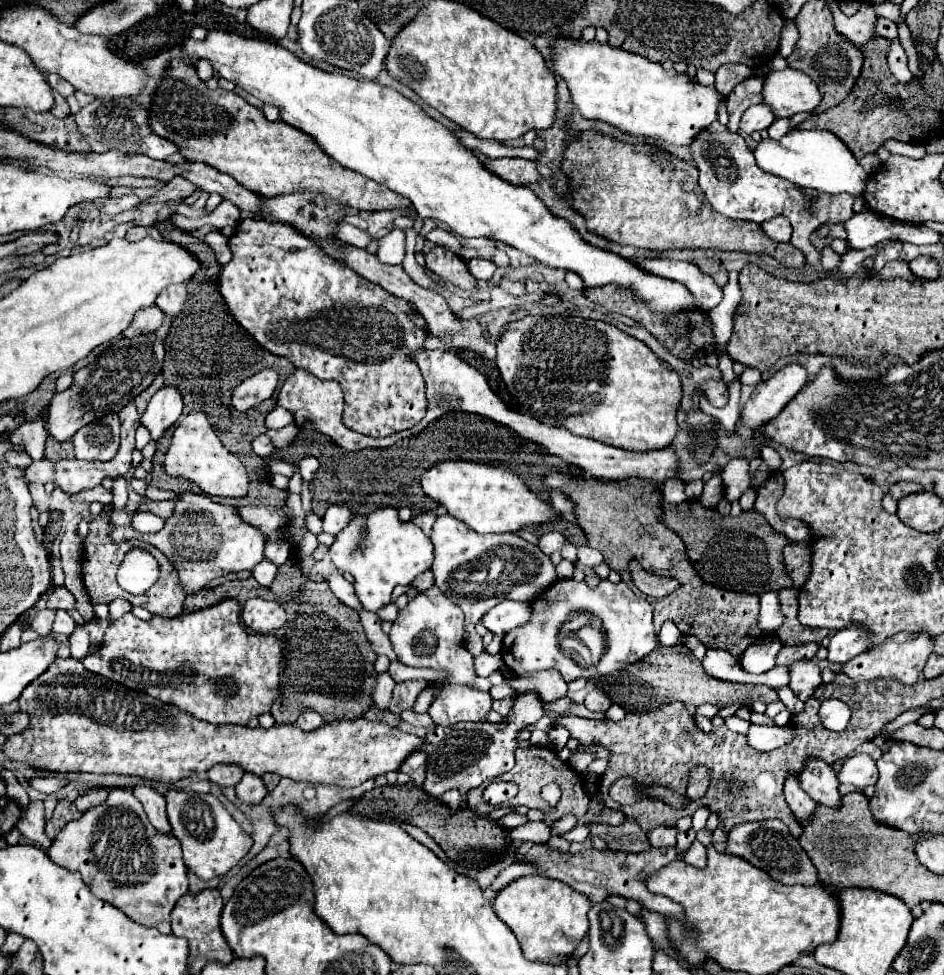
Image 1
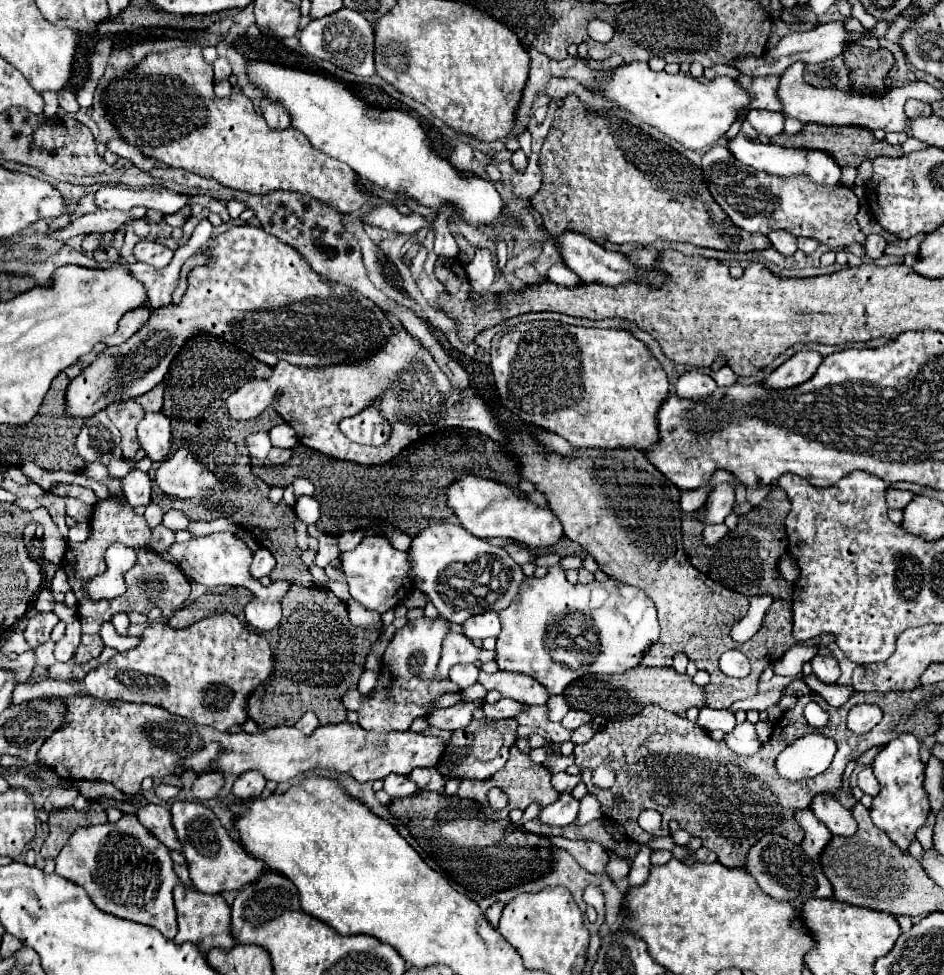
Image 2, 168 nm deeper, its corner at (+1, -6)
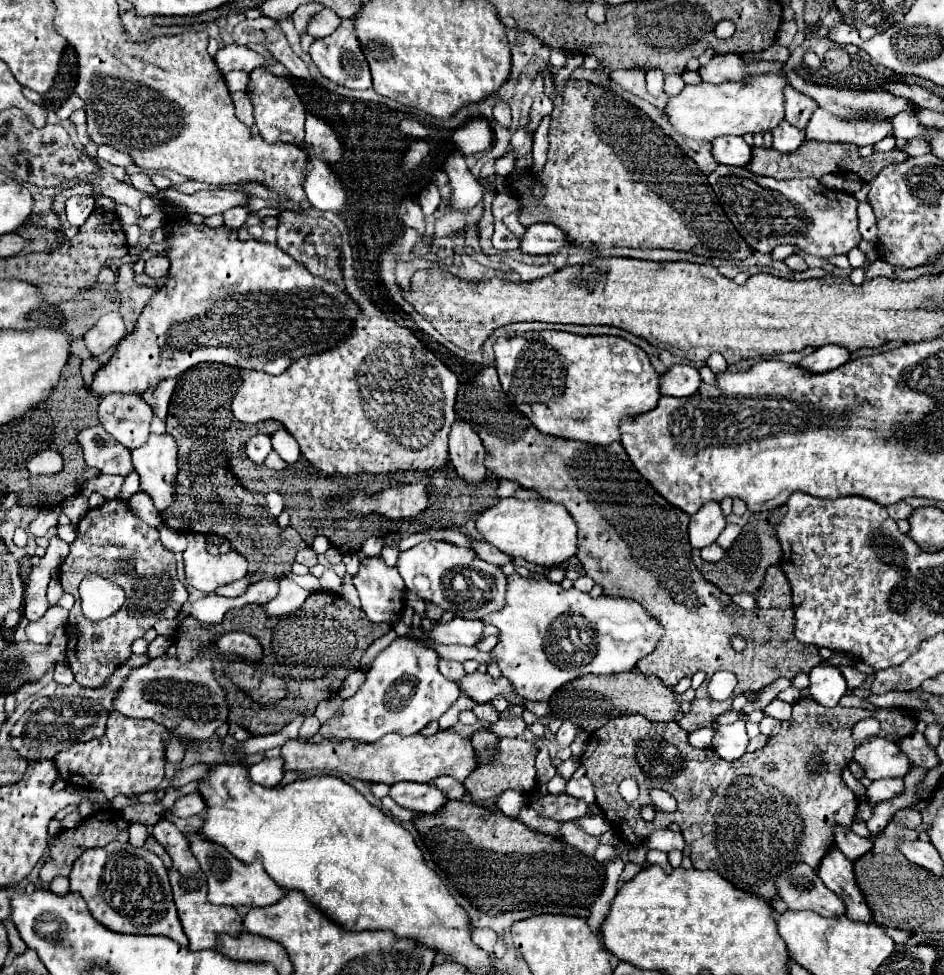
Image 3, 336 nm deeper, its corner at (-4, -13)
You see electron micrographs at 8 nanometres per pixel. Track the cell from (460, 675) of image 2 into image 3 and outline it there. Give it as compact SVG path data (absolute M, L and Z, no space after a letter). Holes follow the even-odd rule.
M440 659L440 673L444 673L446 679L454 681L454 683L460 683L464 677L466 677L466 671L462 667L462 663L458 661L446 661L446 659Z

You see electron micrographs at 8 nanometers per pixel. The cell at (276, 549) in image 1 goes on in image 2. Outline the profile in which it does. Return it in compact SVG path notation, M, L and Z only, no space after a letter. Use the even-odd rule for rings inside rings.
M259 548L259 550L253 554L253 562L251 562L249 574L251 574L253 578L261 578L261 576L267 576L273 568L275 568L275 558L271 556L271 552L267 552L265 548Z

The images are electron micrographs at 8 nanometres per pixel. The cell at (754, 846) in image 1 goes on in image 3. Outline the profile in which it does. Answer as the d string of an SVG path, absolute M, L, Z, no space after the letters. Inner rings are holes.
M790 863L784 871L776 873L774 885L778 889L778 897L792 911L810 909L822 917L836 917L846 911L840 897L824 887L824 881L810 865Z

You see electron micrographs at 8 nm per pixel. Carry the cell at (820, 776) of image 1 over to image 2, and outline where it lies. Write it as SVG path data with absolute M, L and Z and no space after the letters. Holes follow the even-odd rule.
M815 796L811 810L835 836L853 836L857 832L855 818L845 806L841 806L837 796Z

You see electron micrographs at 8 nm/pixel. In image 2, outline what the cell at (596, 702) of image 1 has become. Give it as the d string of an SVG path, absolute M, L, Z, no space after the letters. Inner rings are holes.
M569 710L567 716L561 720L561 726L567 728L567 730L575 730L581 724L587 724L587 722L591 722L591 714L581 712L581 710L577 710L577 712L575 710Z

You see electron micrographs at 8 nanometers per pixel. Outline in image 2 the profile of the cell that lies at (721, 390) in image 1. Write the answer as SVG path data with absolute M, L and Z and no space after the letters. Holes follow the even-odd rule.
M691 370L691 372L681 374L681 376L677 378L677 384L675 384L677 396L691 398L691 400L705 398L705 396L713 394L715 388L717 388L717 384L713 382L713 378L711 378L709 374L699 372L699 370Z

